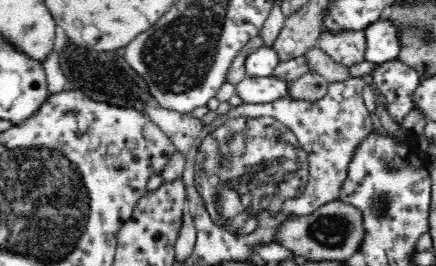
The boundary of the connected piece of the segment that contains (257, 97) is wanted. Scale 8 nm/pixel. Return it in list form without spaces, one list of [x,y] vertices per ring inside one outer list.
[[[274,76],[250,77],[234,84],[234,94],[242,103],[272,103],[288,96],[288,82]]]

